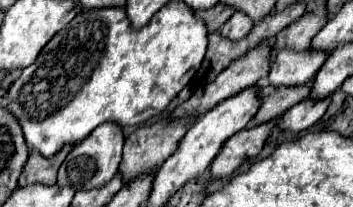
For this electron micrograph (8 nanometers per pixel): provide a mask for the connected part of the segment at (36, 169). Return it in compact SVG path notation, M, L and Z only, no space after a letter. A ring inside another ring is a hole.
M64 147L64 151L60 151L60 155L54 155L52 159L44 159L38 151L32 151L26 165L24 165L24 171L18 179L18 187L26 187L26 185L32 185L32 183L54 185L58 167L60 167L60 163L64 161L64 157L68 155L70 149L72 147Z

